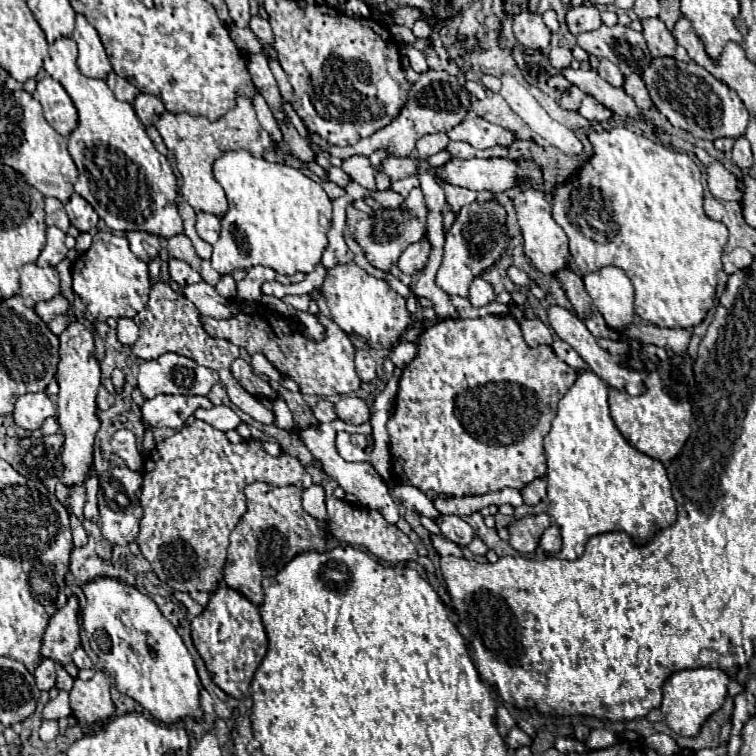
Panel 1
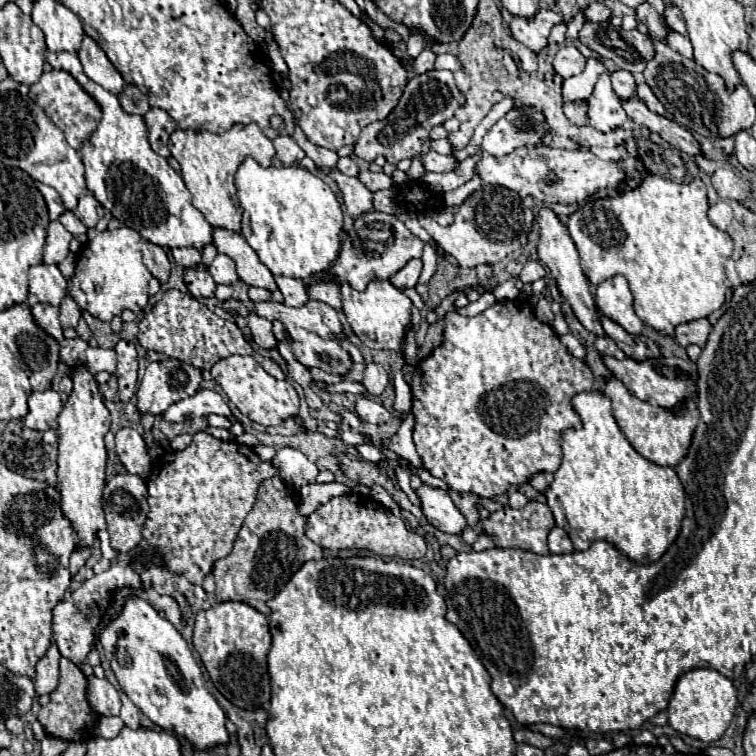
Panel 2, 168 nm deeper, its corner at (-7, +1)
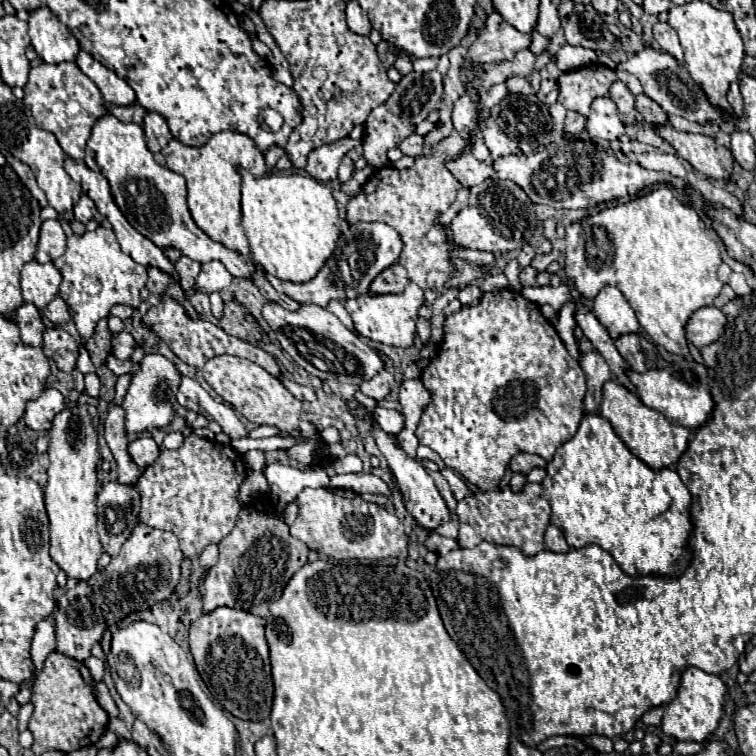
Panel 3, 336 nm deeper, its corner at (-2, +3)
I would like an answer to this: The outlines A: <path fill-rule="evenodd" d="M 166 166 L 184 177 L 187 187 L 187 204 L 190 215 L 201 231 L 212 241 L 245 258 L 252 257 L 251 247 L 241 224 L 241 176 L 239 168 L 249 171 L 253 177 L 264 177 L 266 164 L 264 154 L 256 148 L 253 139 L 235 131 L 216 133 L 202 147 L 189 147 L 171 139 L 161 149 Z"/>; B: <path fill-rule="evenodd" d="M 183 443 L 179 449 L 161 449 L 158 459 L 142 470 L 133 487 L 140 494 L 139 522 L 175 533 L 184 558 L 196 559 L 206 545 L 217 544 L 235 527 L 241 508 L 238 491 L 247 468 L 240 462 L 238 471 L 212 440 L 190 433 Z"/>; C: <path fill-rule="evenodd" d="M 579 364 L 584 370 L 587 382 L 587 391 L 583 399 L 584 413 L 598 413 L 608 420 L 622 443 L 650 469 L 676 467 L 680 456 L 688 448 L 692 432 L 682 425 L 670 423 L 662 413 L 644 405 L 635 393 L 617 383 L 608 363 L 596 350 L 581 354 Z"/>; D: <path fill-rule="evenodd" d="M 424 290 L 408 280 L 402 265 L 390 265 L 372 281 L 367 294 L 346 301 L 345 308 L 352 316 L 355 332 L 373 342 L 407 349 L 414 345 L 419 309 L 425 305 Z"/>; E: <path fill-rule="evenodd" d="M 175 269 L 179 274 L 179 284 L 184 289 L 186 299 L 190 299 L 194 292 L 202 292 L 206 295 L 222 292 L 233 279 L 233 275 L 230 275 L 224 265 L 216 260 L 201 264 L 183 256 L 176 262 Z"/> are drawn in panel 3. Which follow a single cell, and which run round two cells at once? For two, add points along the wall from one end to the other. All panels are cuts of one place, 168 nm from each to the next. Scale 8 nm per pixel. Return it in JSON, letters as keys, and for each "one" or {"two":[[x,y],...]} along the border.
{"A":"one","B":"one","C":{"two":[[613,379],[608,380],[602,386],[602,398],[597,412]]},"D":{"two":[[408,281],[404,288],[397,293],[367,294]]},"E":{"two":[[201,264],[193,284],[184,291]]}}

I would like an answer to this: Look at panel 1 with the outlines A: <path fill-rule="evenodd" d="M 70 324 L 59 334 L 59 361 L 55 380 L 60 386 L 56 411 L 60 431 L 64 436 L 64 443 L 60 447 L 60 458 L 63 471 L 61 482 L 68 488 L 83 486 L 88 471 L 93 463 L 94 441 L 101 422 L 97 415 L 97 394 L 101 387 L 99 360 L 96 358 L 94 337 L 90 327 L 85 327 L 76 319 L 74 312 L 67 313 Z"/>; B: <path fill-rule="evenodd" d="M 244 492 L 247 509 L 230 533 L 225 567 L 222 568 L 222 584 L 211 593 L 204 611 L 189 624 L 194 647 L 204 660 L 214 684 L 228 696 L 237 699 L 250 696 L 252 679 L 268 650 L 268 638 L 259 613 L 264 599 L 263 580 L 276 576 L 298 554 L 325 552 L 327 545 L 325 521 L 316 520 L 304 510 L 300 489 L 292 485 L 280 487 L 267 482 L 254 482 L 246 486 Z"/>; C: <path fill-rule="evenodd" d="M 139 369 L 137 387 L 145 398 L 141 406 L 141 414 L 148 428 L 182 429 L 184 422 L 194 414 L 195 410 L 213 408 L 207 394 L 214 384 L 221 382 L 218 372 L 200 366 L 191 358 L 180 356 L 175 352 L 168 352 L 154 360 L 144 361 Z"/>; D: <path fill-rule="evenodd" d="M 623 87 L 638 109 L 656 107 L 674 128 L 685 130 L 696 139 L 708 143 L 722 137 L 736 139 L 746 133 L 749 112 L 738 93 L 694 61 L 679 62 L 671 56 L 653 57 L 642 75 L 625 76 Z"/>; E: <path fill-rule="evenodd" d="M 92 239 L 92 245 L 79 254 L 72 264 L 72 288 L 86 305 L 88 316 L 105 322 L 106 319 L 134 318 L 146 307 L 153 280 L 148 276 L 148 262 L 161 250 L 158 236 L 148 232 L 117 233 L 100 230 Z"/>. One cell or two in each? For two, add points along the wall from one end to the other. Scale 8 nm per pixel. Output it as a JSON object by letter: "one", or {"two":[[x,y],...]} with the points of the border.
{"A":"one","B":{"two":[[222,584],[239,591],[258,607]]},"C":{"two":[[206,396],[159,394],[145,399]]},"D":{"two":[[641,75],[641,80],[649,94],[650,101],[655,106]]},"E":{"two":[[125,234],[129,249],[146,263]]}}

